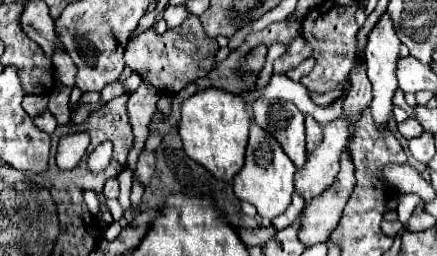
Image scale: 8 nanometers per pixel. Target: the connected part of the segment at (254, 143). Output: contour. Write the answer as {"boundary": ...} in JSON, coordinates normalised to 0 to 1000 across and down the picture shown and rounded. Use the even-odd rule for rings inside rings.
{"boundary":[[[574,480],[570,566],[565,566],[565,598],[561,598],[561,645],[533,691],[533,746],[551,785],[579,793],[597,848],[629,855],[666,793],[666,762],[675,746],[675,730],[670,730],[675,668],[680,660],[675,660],[670,629],[648,598],[638,559],[620,527],[611,527],[597,496]]]}

